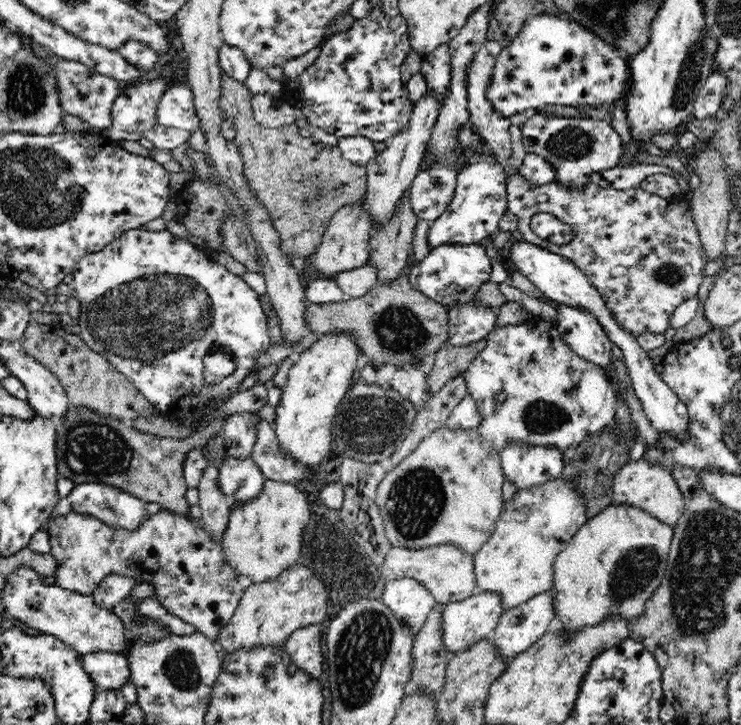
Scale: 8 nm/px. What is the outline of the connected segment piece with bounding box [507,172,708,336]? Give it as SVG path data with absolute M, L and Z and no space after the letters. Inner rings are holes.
M519 172L512 174L510 178L507 178L507 210L517 216L518 232L522 234L524 241L531 242L554 252L573 262L586 276L591 280L591 284L596 291L603 296L604 306L608 307L608 311L612 313L612 318L616 319L616 322L620 323L622 330L626 330L628 333L632 333L634 336L640 336L644 333L656 333L664 334L668 328L670 328L670 314L676 310L676 307L683 302L686 302L689 298L698 295L699 288L704 282L703 278L704 267L707 263L707 253L703 249L703 241L700 240L698 229L696 228L695 221L693 220L693 214L691 213L691 197L688 194L678 194L675 197L664 198L657 194L646 192L642 187L627 188L626 190L616 190L614 188L602 188L592 182L586 185L576 184L562 184L559 181L554 180L544 186L532 186ZM548 213L556 216L558 220L570 225L572 227L572 233L574 236L568 244L557 245L553 242L540 238L537 234L534 234L531 227L531 218L535 214Z

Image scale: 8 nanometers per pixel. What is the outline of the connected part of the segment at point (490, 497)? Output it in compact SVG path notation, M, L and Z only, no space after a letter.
M440 426L422 438L398 466L386 473L377 486L375 504L383 519L385 534L393 546L417 550L440 544L456 544L464 553L476 555L494 533L503 511L504 473L499 450L482 440L475 429L450 430Z

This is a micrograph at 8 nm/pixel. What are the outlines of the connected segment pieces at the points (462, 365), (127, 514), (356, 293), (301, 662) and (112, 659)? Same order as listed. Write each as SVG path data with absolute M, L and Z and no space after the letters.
M486 339L479 340L468 346L452 346L449 340L442 344L442 348L435 352L434 365L427 380L429 380L432 395L436 394L444 382L456 378L458 374L465 374L470 363L476 358L481 350L486 346Z
M84 483L74 486L68 496L59 500L50 518L76 512L77 514L94 516L96 519L104 522L109 528L124 528L126 532L134 532L136 528L140 528L140 524L144 520L148 520L151 515L160 512L161 508L162 505L158 503L145 502L111 485Z
M371 264L340 272L336 274L334 280L338 287L352 299L362 299L370 294L379 282L377 268Z
M311 625L297 629L282 648L290 657L291 664L303 669L311 678L318 679L322 674L325 655L320 649L322 625Z
M88 653L80 655L82 668L99 691L117 691L131 680L131 672L124 654Z

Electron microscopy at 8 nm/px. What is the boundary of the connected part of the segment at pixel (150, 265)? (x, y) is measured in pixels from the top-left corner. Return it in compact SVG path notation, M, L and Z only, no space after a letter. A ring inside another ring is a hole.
M141 227L127 230L123 232L118 240L112 241L108 246L105 246L98 252L90 252L83 256L73 268L71 272L74 280L72 282L73 295L80 301L80 315L79 319L75 320L76 335L80 340L92 349L92 351L104 356L104 359L112 363L116 370L125 378L132 381L132 386L140 391L144 398L148 399L150 406L150 414L160 415L162 418L170 421L182 421L182 424L190 424L194 432L206 427L210 422L209 416L218 411L228 399L231 398L235 392L240 392L240 383L246 376L252 376L252 372L256 372L257 358L260 354L268 352L270 344L270 337L268 336L268 326L266 325L266 315L260 307L260 295L242 279L234 273L231 273L226 267L210 255L204 247L196 247L188 240L177 237L170 233L168 229L160 231L150 231L142 229ZM212 346L225 346L234 355L236 368L233 374L226 376L220 380L218 384L206 384L206 376L204 376L204 356Z

